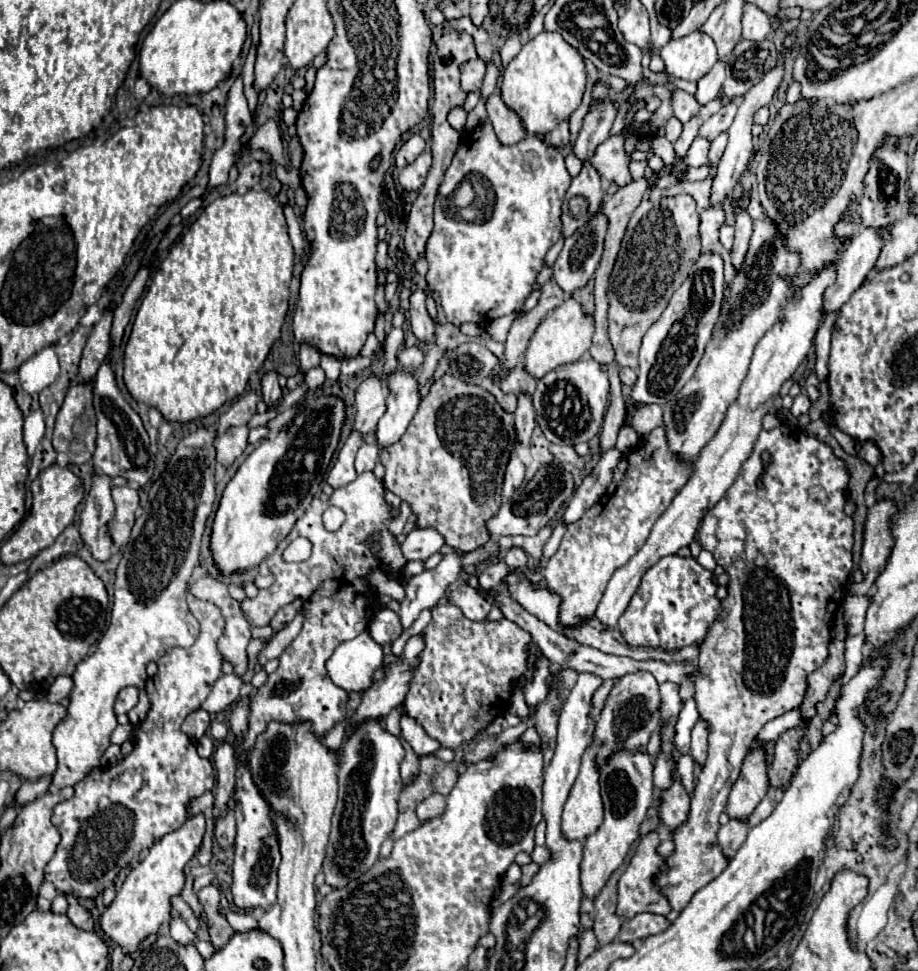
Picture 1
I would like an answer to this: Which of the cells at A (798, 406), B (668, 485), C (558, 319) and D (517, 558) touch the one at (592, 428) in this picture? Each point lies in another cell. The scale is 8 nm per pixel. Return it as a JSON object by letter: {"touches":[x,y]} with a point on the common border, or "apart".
{"A":"apart","B":"apart","C":{"touches":[561,366]},"D":"apart"}

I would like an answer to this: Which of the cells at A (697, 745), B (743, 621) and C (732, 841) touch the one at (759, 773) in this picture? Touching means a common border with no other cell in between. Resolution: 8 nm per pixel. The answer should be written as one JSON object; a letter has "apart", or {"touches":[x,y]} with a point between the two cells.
{"A":"apart","B":{"touches":[738,774]},"C":{"touches":[739,819]}}

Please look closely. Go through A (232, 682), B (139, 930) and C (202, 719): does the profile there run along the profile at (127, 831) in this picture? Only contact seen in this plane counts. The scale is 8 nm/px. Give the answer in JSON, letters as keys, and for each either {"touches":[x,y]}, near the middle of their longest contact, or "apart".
{"A":{"touches":[210,690]},"B":{"touches":[162,837]},"C":{"touches":[183,722]}}

